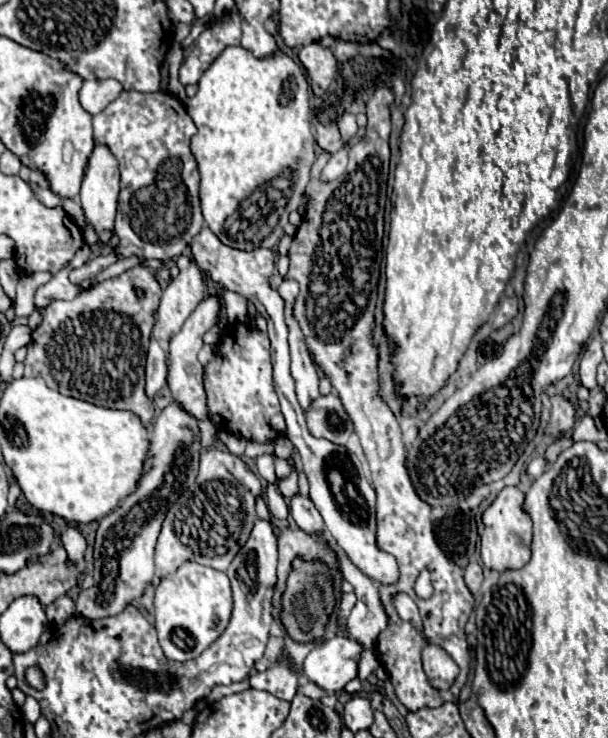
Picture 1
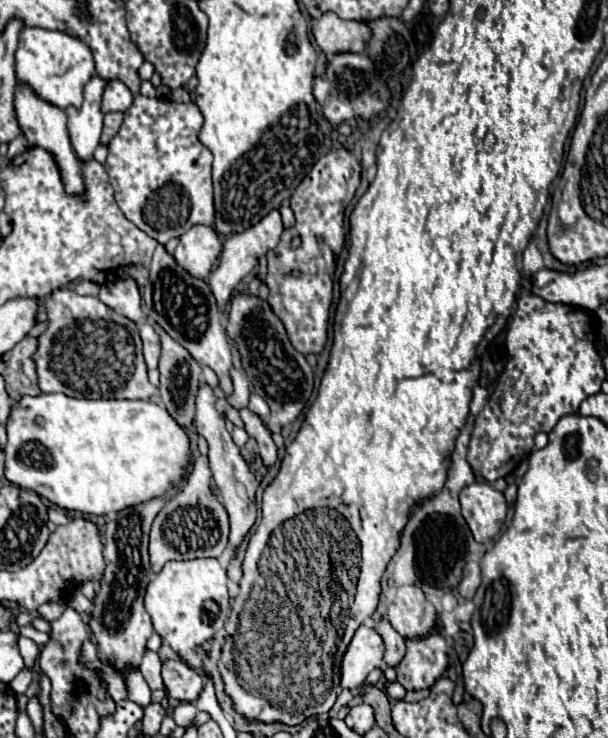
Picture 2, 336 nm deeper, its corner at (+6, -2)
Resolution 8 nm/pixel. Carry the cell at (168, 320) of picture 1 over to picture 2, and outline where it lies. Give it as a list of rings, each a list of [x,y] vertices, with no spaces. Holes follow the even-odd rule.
[[[193,225],[179,237],[179,245],[173,253],[177,263],[195,277],[205,279],[221,253],[221,241],[213,227]]]

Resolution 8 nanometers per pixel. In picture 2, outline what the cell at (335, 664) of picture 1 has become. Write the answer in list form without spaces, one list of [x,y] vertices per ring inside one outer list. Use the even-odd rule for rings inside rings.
[[[361,625],[353,641],[349,643],[349,649],[341,663],[341,687],[345,689],[361,687],[373,669],[385,665],[383,653],[385,645],[381,635],[373,627]]]

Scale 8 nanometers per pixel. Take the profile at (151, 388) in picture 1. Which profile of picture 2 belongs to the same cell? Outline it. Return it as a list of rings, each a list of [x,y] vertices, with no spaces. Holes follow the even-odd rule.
[[[143,323],[139,327],[139,335],[143,339],[143,355],[145,355],[145,363],[149,369],[157,367],[159,355],[161,355],[161,343],[159,343],[159,335],[155,333],[155,329],[149,323]]]

